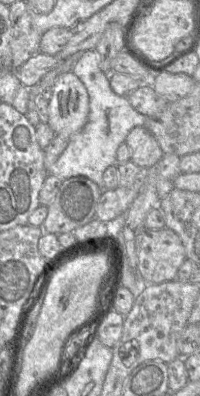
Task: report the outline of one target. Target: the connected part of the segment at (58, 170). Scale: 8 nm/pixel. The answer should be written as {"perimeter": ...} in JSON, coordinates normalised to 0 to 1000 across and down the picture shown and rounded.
{"perimeter":[[[475,124],[415,131],[360,182],[415,207],[445,242],[445,288],[420,321],[365,338],[340,366],[285,407],[245,427],[245,439],[315,455],[420,444],[520,480],[515,439],[580,412],[590,371],[625,359],[645,333],[690,318],[720,318],[740,293],[680,280],[635,242],[585,240],[550,217],[550,189],[530,189],[495,167],[500,141]]]}

